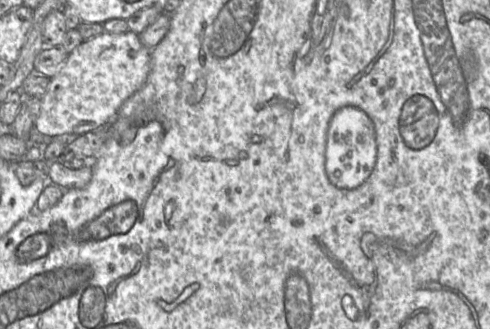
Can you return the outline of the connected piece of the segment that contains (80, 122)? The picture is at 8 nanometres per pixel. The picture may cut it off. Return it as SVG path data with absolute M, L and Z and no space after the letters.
M128 30L124 33L108 33L92 37L79 44L67 56L66 61L50 78L49 85L41 98L40 114L34 128L40 133L56 136L74 133L83 135L98 127L107 127L115 119L123 102L145 83L150 70L151 49L145 47L139 35Z

